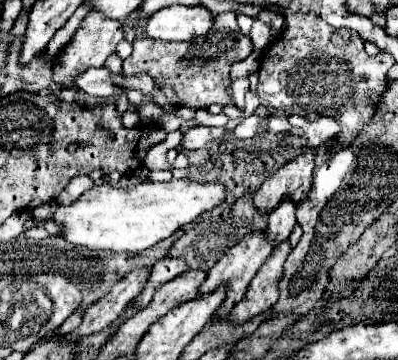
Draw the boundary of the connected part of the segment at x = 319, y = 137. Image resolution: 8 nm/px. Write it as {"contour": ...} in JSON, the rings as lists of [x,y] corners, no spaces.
{"contour":[[[291,115],[289,123],[293,127],[301,127],[305,131],[305,137],[307,137],[311,147],[319,147],[329,137],[335,137],[339,133],[339,123],[335,123],[335,119],[325,117],[325,115],[317,115],[315,119],[301,117],[301,115]]]}

